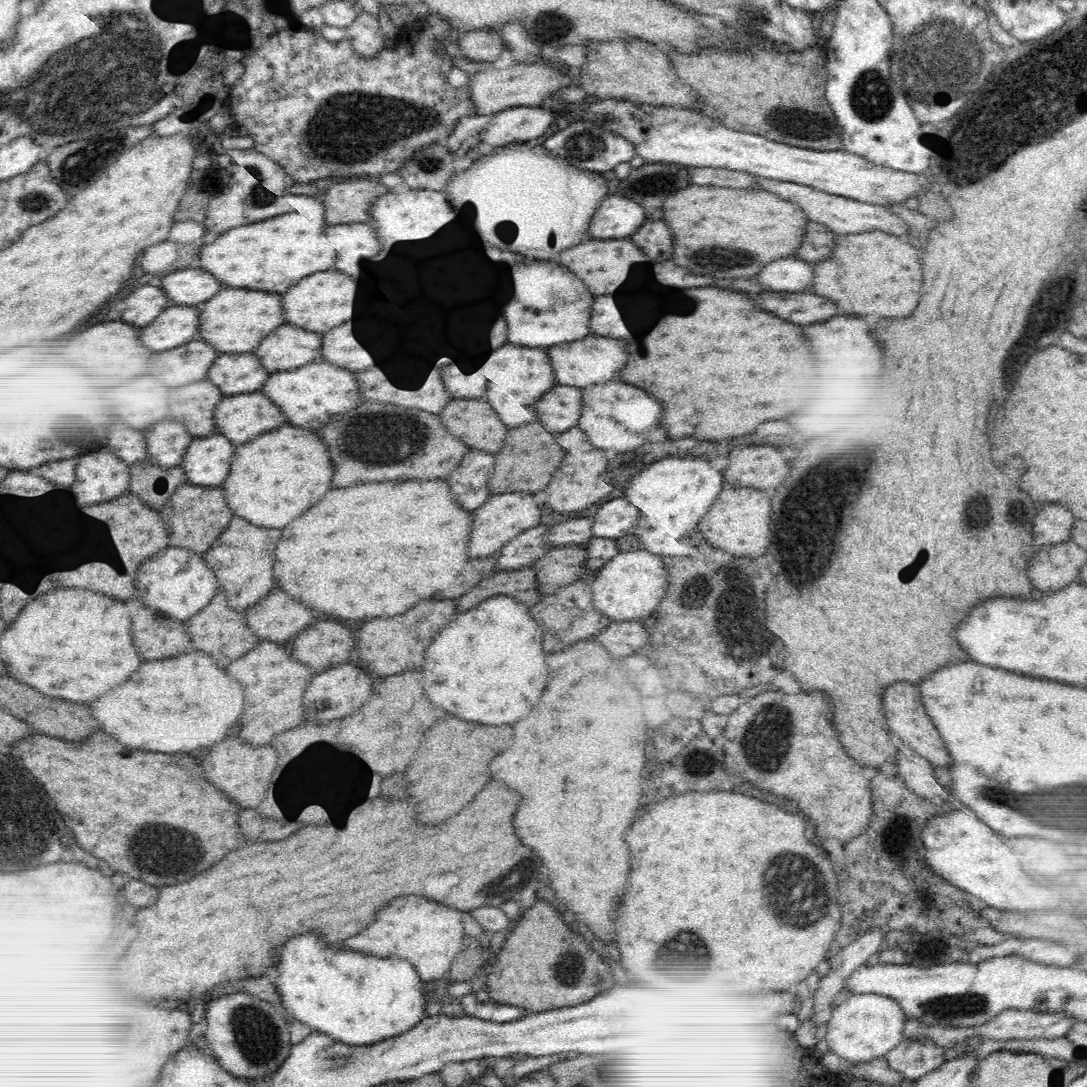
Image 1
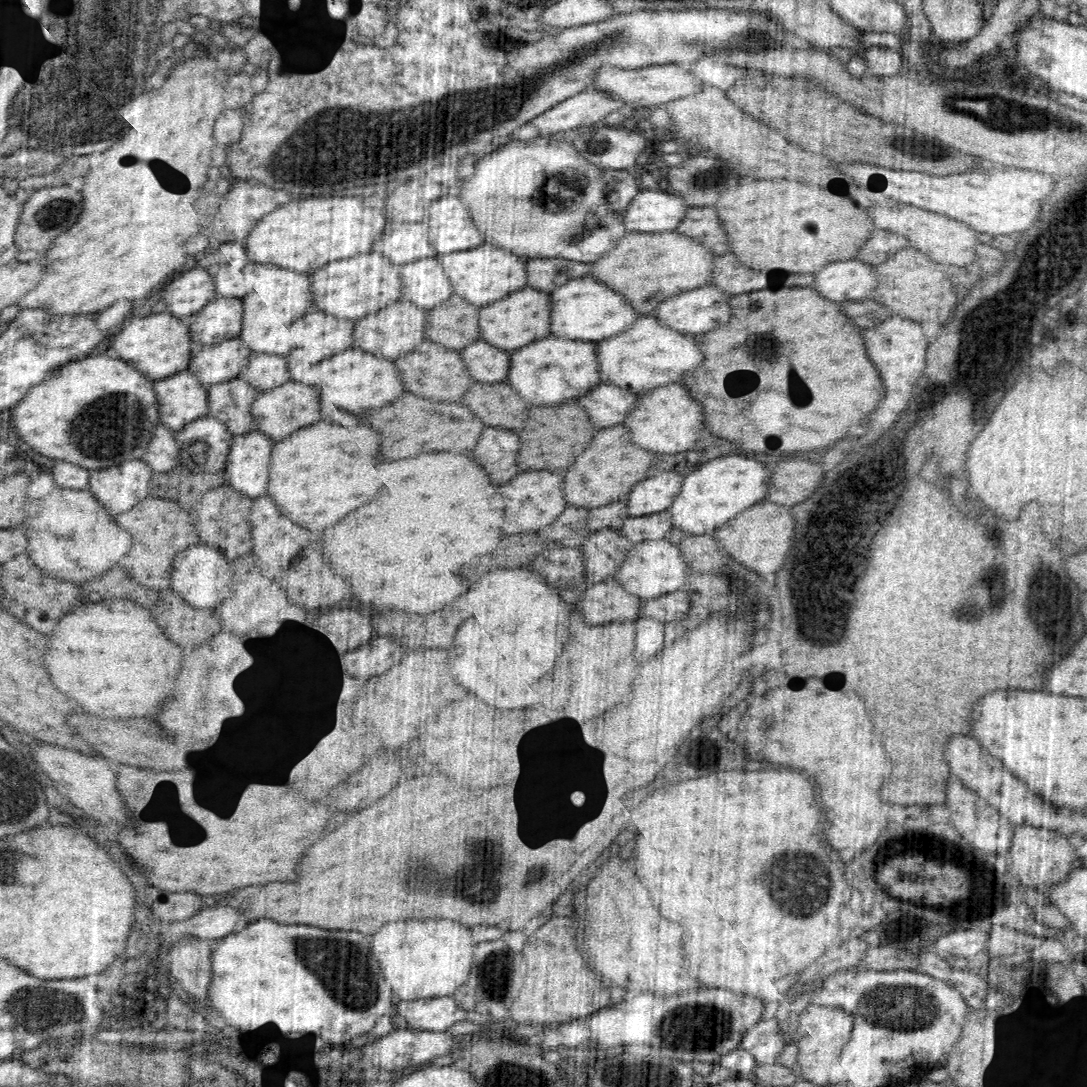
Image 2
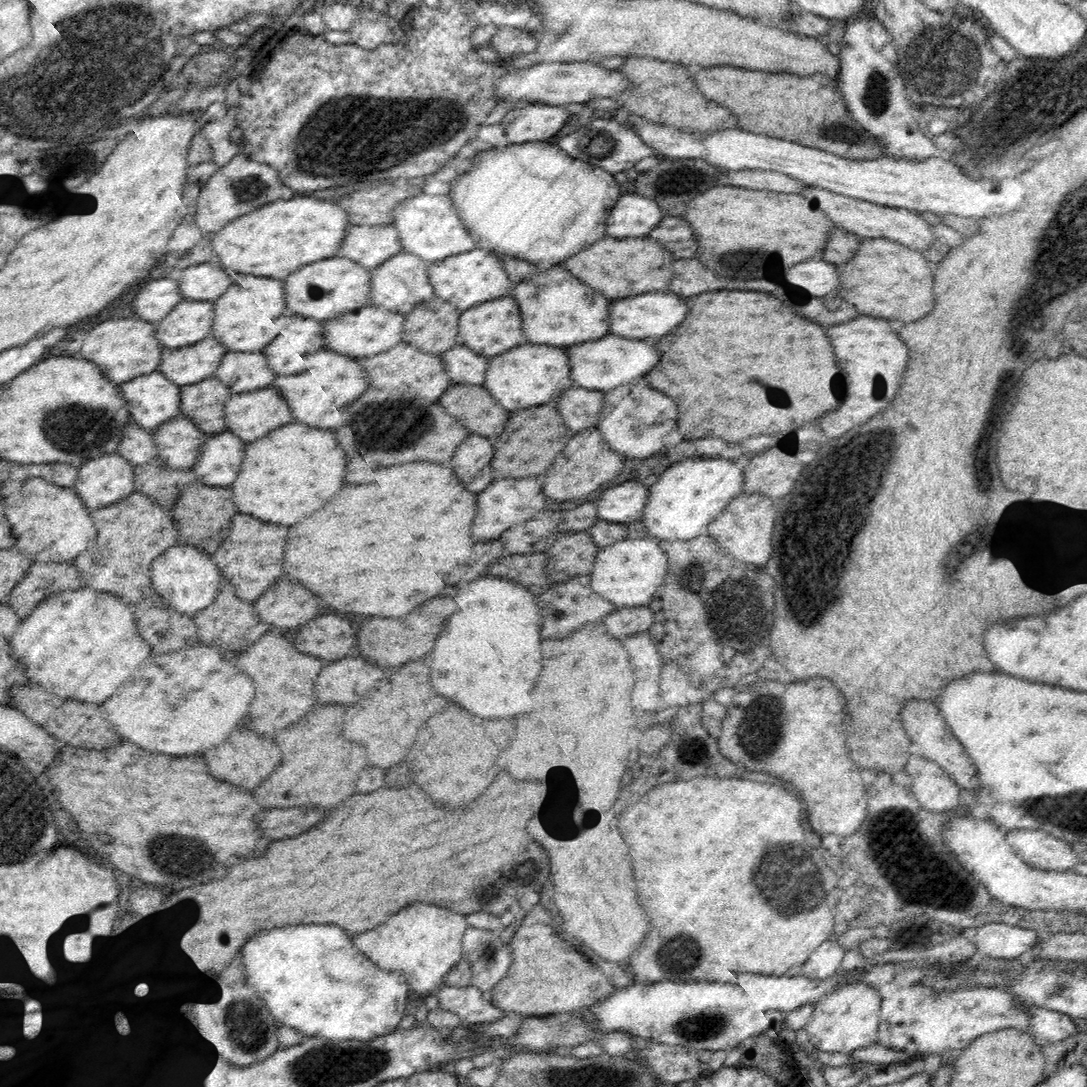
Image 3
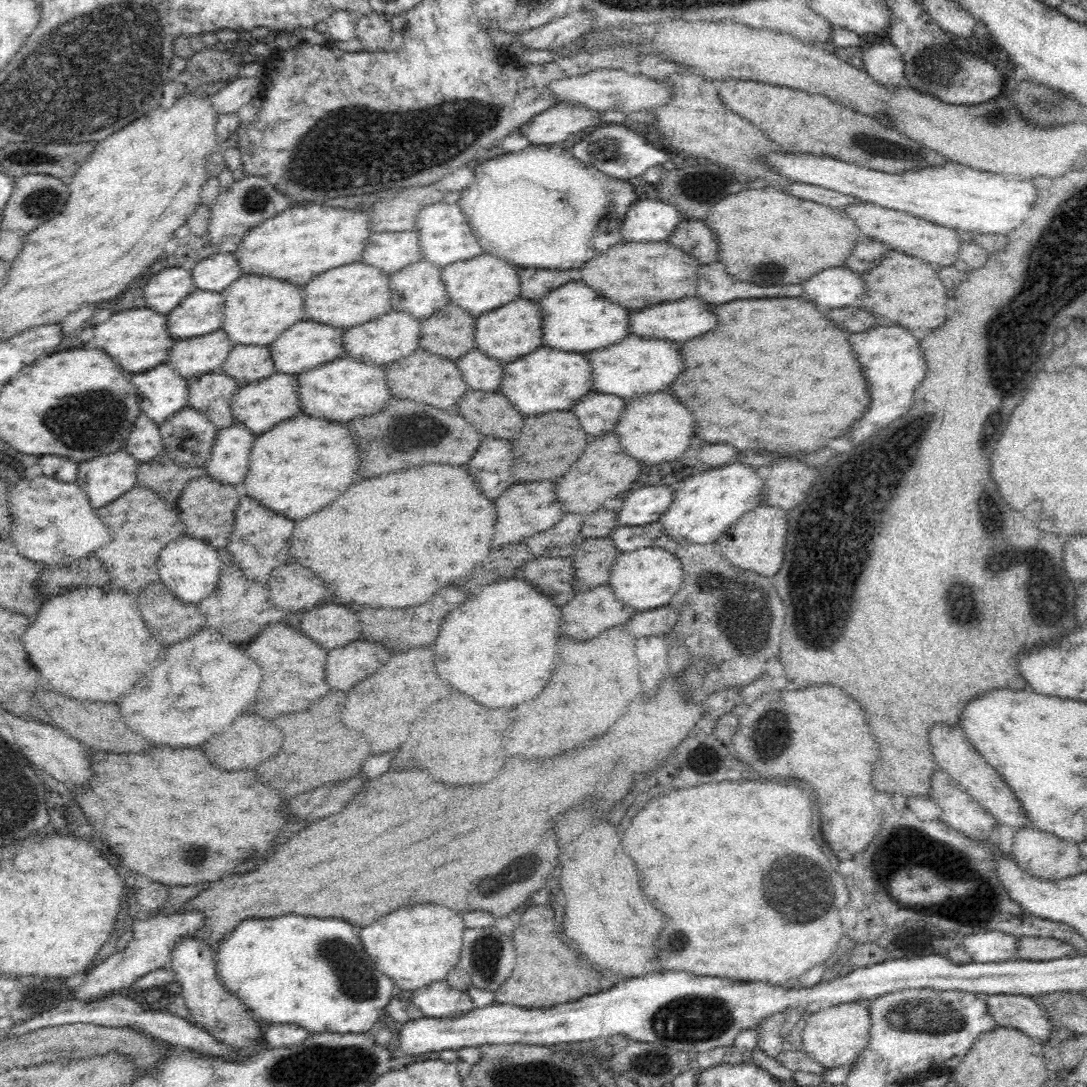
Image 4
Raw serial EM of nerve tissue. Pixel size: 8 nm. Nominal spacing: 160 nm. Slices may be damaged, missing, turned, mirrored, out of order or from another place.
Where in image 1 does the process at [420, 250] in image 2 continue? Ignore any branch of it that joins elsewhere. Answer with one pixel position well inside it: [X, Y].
[349, 245]

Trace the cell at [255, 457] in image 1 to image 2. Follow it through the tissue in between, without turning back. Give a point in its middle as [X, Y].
[320, 474]

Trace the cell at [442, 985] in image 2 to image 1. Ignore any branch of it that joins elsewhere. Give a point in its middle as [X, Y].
[415, 929]

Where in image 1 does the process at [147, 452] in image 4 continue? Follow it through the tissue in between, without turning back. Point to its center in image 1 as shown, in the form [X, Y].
[128, 443]

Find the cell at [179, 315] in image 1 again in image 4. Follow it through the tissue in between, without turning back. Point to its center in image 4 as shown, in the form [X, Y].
[203, 311]

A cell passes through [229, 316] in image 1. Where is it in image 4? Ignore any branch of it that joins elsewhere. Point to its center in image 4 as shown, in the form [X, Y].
[258, 309]

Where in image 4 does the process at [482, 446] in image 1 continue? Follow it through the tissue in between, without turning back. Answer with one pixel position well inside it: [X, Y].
[492, 414]

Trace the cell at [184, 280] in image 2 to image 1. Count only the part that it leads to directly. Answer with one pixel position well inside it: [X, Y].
[149, 302]

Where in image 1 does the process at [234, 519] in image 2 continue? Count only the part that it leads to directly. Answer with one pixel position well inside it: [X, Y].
[197, 515]

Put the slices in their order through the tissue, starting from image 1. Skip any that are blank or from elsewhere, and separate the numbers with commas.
1, 3, 4, 2

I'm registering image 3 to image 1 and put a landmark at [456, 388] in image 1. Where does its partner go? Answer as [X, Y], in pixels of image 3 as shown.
[444, 375]

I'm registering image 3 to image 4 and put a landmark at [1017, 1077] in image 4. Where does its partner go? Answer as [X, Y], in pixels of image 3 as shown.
[1013, 1071]

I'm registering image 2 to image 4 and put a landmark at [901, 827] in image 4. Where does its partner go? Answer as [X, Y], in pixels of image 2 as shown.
[894, 818]

